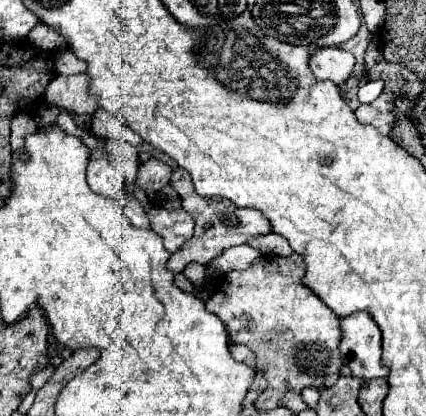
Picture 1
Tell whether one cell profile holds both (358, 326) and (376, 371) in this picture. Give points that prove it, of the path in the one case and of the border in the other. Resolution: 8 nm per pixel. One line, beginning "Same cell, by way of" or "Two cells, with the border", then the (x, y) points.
Same cell, by way of (363, 347)

